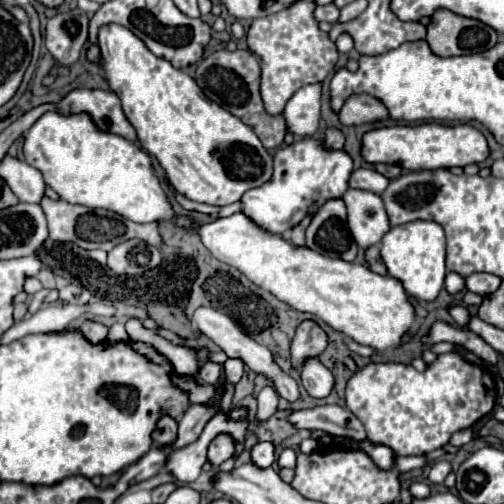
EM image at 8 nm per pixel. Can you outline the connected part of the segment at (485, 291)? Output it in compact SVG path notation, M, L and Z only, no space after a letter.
M473 273L465 279L465 285L469 291L473 293L479 293L479 295L489 295L493 293L495 289L498 289L501 285L502 279L495 275L489 275L489 273Z

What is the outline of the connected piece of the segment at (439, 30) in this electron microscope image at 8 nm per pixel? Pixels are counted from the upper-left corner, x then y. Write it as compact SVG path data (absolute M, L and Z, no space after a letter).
M439 9L427 27L427 43L439 57L481 53L497 45L497 31L481 21Z

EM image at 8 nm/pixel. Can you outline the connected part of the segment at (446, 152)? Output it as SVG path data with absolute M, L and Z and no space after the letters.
M437 123L427 125L393 125L371 129L363 135L361 155L365 163L377 165L399 165L407 171L423 171L423 169L449 169L449 167L465 167L469 163L481 163L487 159L489 149L483 133L479 133L471 125L445 127Z

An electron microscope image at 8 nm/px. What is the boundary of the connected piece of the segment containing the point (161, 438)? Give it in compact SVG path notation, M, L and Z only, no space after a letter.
M165 417L165 419L161 419L161 423L157 423L157 431L153 433L153 443L155 445L169 445L169 443L173 443L175 433L177 433L175 419Z

